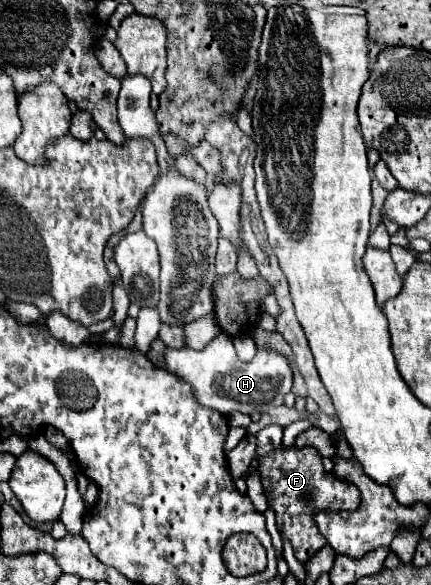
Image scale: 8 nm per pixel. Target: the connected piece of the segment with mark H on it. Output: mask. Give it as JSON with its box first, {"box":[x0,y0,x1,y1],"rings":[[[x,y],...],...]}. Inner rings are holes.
{"box":[165,332,293,414],"rings":[[[221,332],[213,338],[213,342],[207,345],[205,350],[189,350],[189,348],[165,348],[165,360],[167,370],[187,382],[195,388],[195,394],[199,402],[207,408],[215,408],[221,414],[231,412],[265,412],[271,406],[281,406],[283,396],[291,392],[293,386],[293,370],[291,364],[283,354],[277,350],[271,350],[269,346],[257,346],[257,354],[251,362],[243,364],[236,354],[236,350],[230,336]],[[173,366],[173,368],[171,368]]]}

